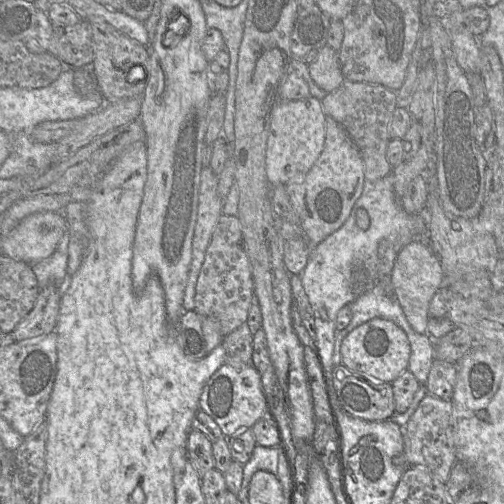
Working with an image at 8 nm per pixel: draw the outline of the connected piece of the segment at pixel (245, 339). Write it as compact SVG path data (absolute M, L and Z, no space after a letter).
M247 323L224 337L225 363L232 366L252 365L253 334Z

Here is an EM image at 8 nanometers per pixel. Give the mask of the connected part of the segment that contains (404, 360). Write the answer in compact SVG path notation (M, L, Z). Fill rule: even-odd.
M384 318L371 319L349 332L342 341L341 362L348 369L392 383L408 369L411 347L406 333Z

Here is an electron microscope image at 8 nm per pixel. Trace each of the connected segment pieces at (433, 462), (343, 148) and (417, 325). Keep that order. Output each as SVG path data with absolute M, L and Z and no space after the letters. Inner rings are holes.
M431 393L426 394L406 426L401 427L401 433L408 465L424 467L440 481L446 483L451 469L457 461L453 451L454 409L452 401L437 398Z
M326 115L325 144L319 158L303 178L285 185L312 246L318 245L344 225L363 192L365 181L364 160L359 148L343 126Z
M411 242L399 252L391 273L393 293L407 321L419 334L427 334L429 305L443 283L443 269L433 250L420 242Z

